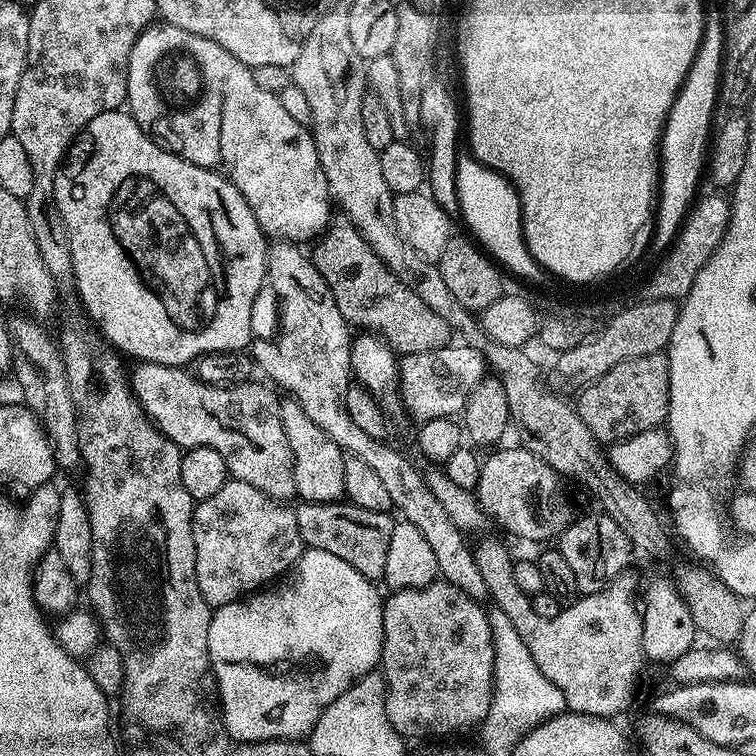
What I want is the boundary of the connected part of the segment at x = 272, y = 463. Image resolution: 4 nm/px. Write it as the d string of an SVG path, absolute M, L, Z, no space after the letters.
M140 362L135 366L136 372L134 368L130 376L132 392L144 408L144 413L152 419L153 424L166 438L170 438L182 450L189 448L218 450L218 454L222 454L226 462L231 479L250 482L250 486L262 490L262 494L266 494L272 500L288 502L296 496L292 451L286 438L286 430L282 430L280 417L281 397L271 387L268 389L260 384L240 384L241 382L233 383L231 386L203 384L191 371L180 366L147 362Z

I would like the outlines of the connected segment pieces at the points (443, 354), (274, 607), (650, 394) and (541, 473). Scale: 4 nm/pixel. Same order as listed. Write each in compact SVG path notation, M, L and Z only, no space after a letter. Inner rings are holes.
M463 342L453 343L447 348L400 356L398 360L400 400L416 422L452 418L463 413L466 398L470 398L470 390L474 390L474 386L484 379L485 375L484 355Z
M305 547L304 553L296 559L296 563L290 569L292 584L284 584L281 588L269 587L267 590L249 594L243 600L235 600L229 604L223 604L212 613L210 630L208 631L208 661L212 663L212 675L216 678L218 689L218 704L224 717L224 728L229 737L236 742L255 742L257 740L294 740L307 737L312 727L318 722L318 718L356 680L360 680L373 671L379 665L380 651L382 650L382 610L384 600L376 593L377 585L368 580L354 566L342 562L342 558L330 554L327 550L314 550Z
M664 352L654 354L642 354L638 358L630 358L626 362L618 362L614 370L606 370L602 378L579 393L580 401L575 401L574 407L582 422L594 434L594 438L601 445L611 446L617 440L628 440L634 434L642 434L642 430L659 428L668 419L668 407L670 406L670 366L668 357Z
M515 446L516 448L504 448L501 447L499 450L501 452L496 452L493 454L492 457L489 458L489 460L485 459L483 463L481 463L480 466L480 480L477 482L475 489L474 489L474 495L480 505L481 508L484 509L485 513L489 517L494 516L508 531L513 532L516 536L521 536L524 540L548 540L557 535L563 529L565 526L572 523L574 516L572 512L572 508L570 505L568 505L568 500L566 497L564 497L564 488L562 485L562 478L560 475L558 475L555 470L553 470L552 467L549 466L546 462L542 462L542 458L538 458L533 452L530 451L530 449L525 448L523 446Z

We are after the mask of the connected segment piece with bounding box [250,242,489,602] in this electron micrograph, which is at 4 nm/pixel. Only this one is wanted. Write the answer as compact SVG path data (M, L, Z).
M276 242L268 250L268 271L266 273L267 283L272 284L272 292L280 299L280 333L276 336L276 341L253 339L250 345L250 353L256 359L256 364L273 380L271 383L277 389L285 388L287 395L296 400L302 410L322 430L325 430L332 441L345 453L362 458L369 466L377 471L378 478L384 483L386 491L392 502L393 509L403 519L410 522L411 525L418 527L418 530L425 535L426 542L433 548L434 558L438 563L438 574L441 579L448 584L458 586L465 592L470 599L482 602L489 595L486 590L486 582L482 579L482 574L478 571L475 555L464 545L464 534L460 528L449 520L449 515L443 509L438 498L434 497L430 490L425 475L414 466L413 462L400 451L388 445L387 441L374 439L370 434L364 433L363 429L355 425L351 420L350 414L346 413L346 390L352 383L352 330L344 318L341 311L338 310L334 296L330 292L329 284L318 274L315 264L307 255L299 252L297 245L292 242Z

